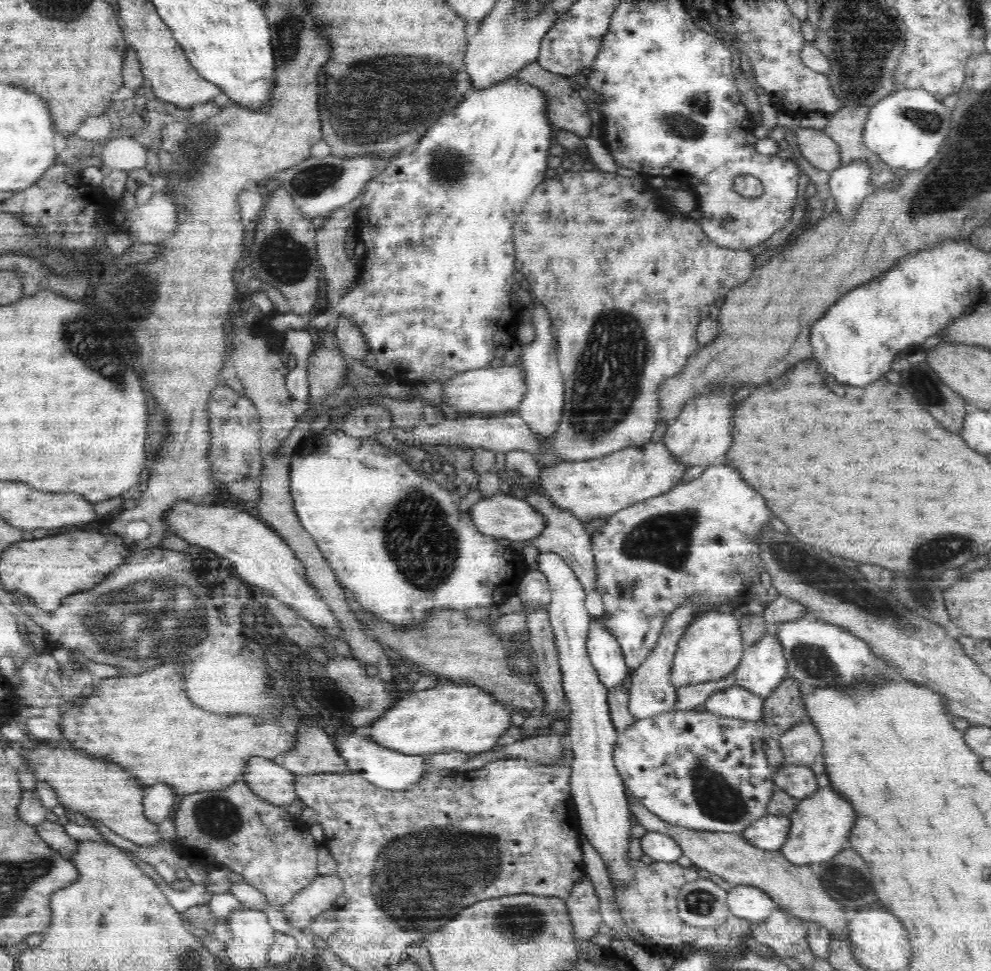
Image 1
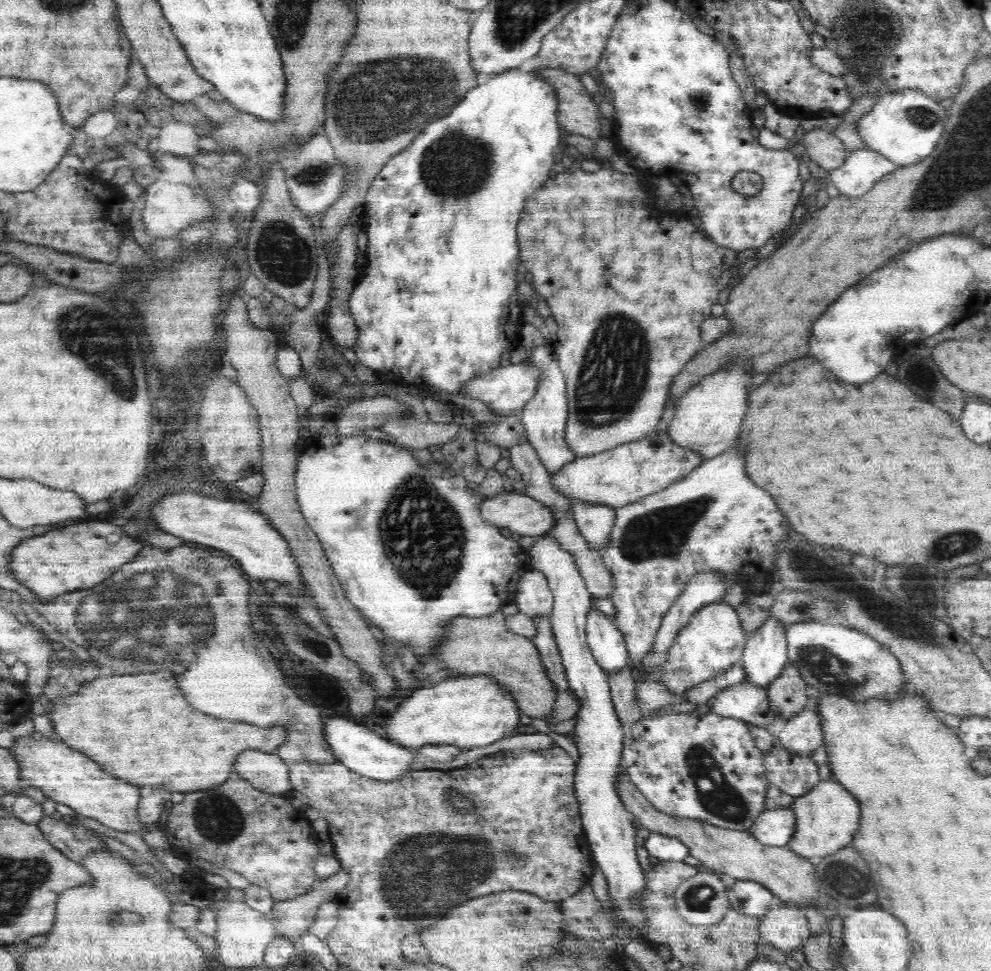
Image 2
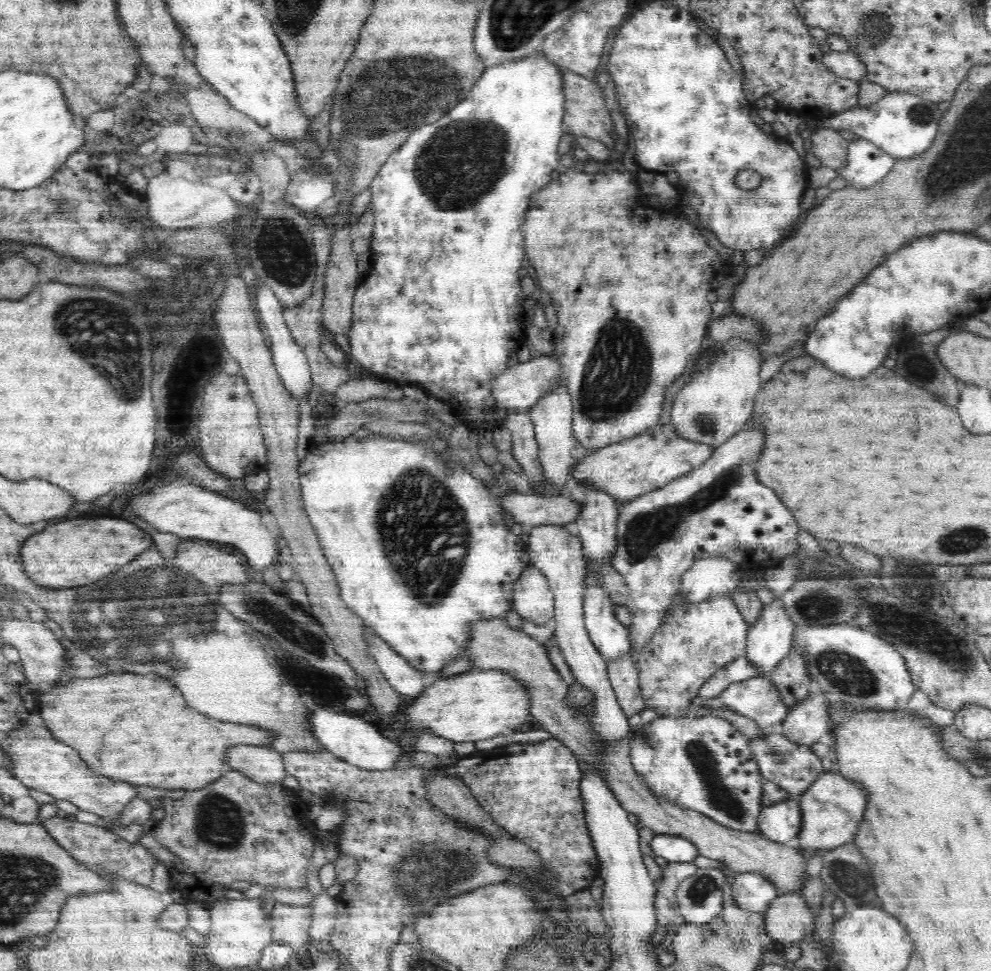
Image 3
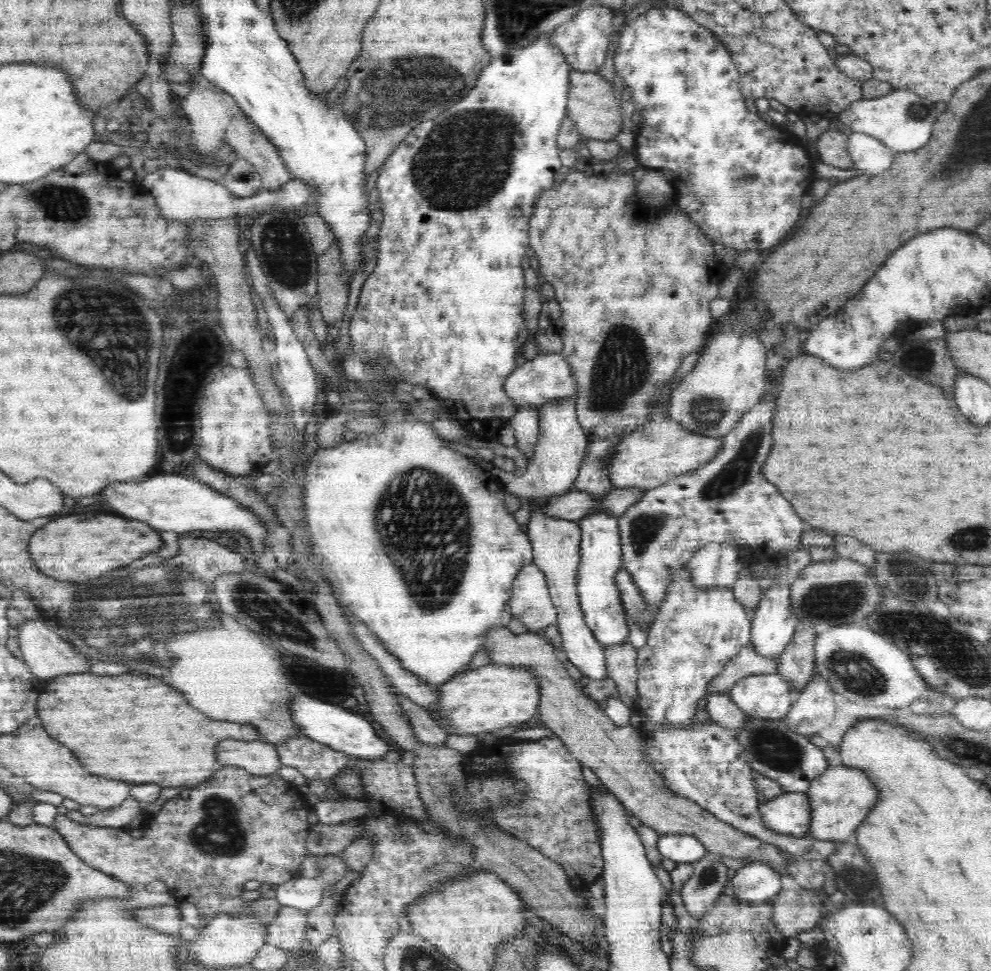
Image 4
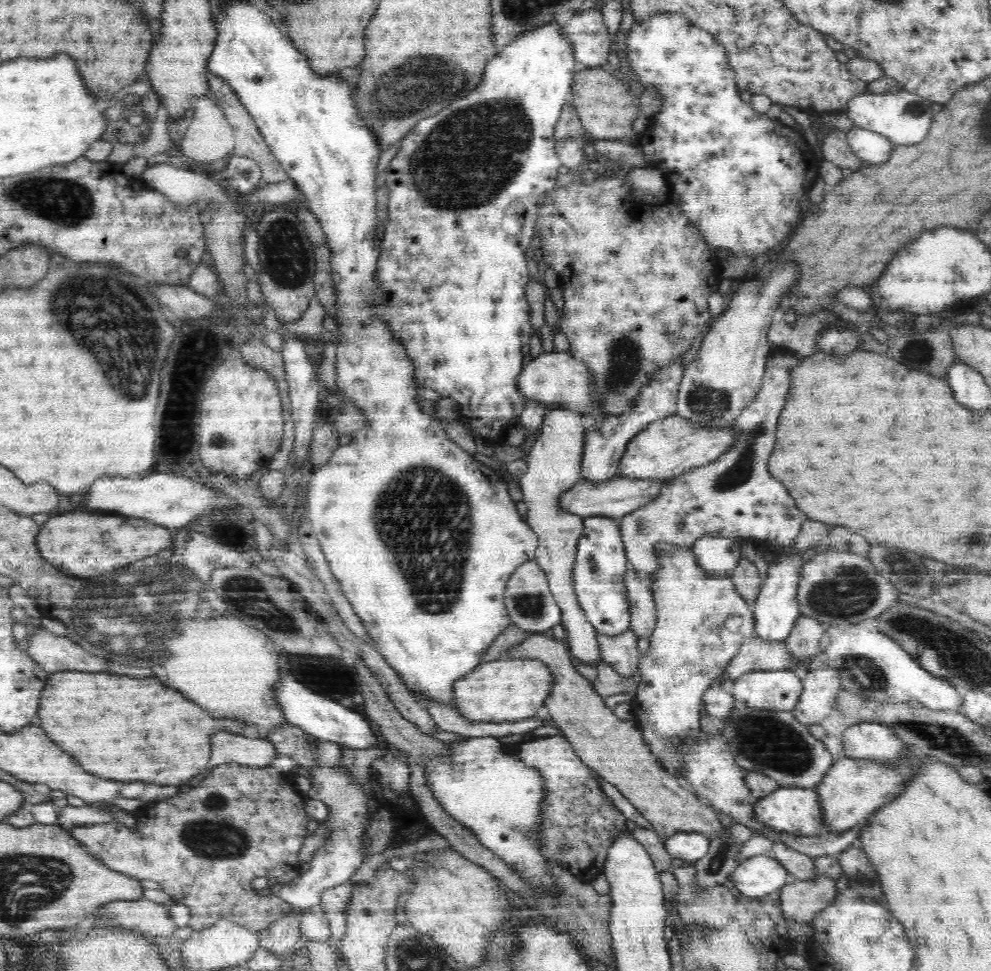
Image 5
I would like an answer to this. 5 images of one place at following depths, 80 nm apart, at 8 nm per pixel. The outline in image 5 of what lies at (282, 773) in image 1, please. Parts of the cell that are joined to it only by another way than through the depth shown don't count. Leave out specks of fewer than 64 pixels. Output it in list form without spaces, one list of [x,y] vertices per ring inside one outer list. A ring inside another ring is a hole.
[[[218,732],[212,740],[212,758],[210,768],[228,762],[237,762],[252,768],[272,766],[277,750],[270,740],[262,740],[255,734],[247,737],[245,734],[233,732]]]

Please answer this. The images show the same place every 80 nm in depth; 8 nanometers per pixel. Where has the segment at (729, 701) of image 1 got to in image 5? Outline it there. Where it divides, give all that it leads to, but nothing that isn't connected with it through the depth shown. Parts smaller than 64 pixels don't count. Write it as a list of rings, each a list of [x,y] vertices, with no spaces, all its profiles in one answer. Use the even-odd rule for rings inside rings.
[[[790,669],[752,670],[733,683],[733,697],[754,710],[792,711],[803,689],[802,676]]]

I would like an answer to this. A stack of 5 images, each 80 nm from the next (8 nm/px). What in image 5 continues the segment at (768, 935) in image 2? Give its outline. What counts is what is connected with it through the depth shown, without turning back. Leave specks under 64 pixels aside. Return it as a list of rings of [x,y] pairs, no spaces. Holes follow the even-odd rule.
[[[818,872],[814,880],[797,880],[780,890],[780,908],[786,922],[810,925],[820,910],[836,898],[836,882]]]

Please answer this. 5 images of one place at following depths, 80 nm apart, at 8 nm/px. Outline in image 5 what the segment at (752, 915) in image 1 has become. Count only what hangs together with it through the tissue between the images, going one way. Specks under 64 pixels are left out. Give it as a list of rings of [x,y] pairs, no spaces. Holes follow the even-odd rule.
[[[761,854],[742,861],[729,878],[737,894],[759,899],[786,885],[788,873],[770,854]]]

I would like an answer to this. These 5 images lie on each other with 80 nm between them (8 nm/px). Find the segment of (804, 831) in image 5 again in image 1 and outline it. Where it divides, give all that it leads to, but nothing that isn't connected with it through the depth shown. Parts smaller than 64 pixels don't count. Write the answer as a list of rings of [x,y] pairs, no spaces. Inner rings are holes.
[[[766,814],[745,828],[741,835],[756,848],[774,851],[784,844],[791,827],[789,816]]]

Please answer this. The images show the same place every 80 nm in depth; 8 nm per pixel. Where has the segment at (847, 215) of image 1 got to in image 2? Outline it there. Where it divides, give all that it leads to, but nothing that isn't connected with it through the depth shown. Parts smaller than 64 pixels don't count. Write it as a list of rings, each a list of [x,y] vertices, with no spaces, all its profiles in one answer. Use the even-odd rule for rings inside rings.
[[[869,147],[860,148],[848,153],[841,167],[829,171],[830,184],[834,185],[842,196],[858,198],[898,168],[898,164],[894,164],[879,152]]]

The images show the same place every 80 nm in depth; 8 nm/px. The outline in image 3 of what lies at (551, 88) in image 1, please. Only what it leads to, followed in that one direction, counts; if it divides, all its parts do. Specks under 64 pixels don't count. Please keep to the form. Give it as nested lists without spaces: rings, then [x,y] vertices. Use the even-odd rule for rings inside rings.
[[[562,71],[562,85],[565,104],[565,114],[562,122],[566,132],[574,136],[587,136],[603,142],[613,148],[615,140],[610,136],[614,130],[610,112],[603,97],[599,79],[579,76],[577,73]]]

